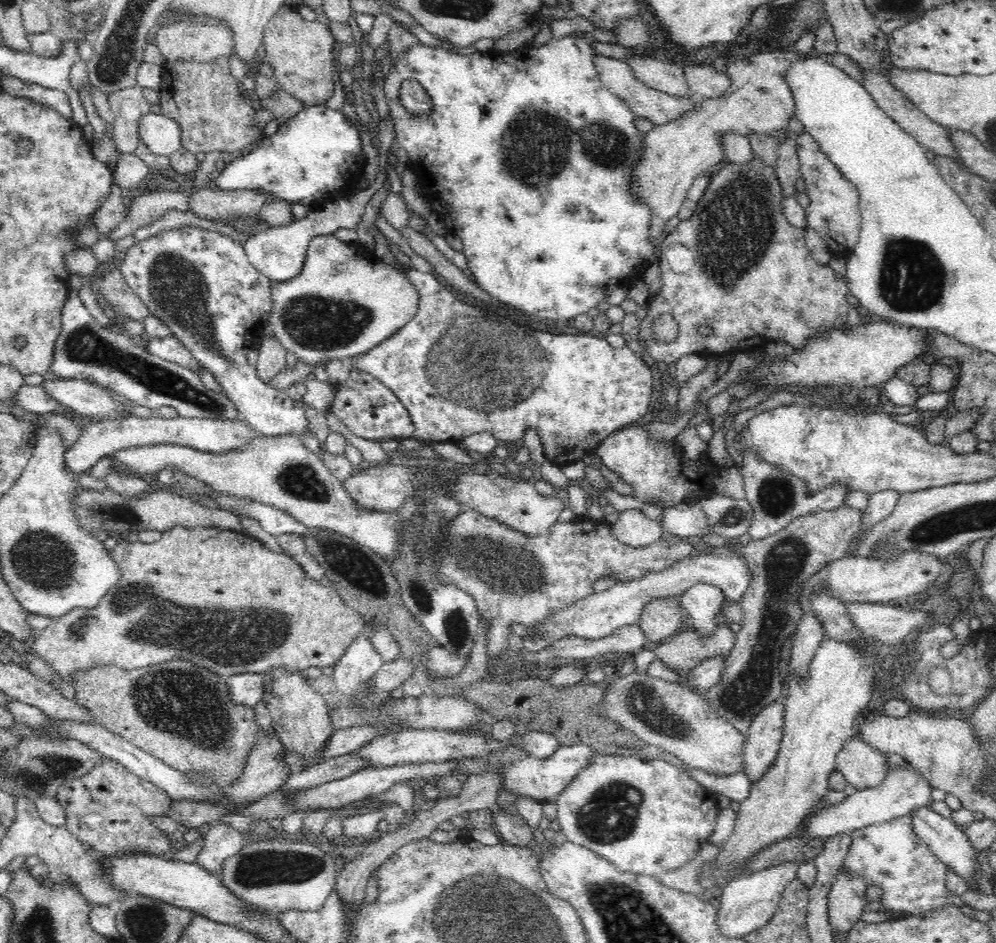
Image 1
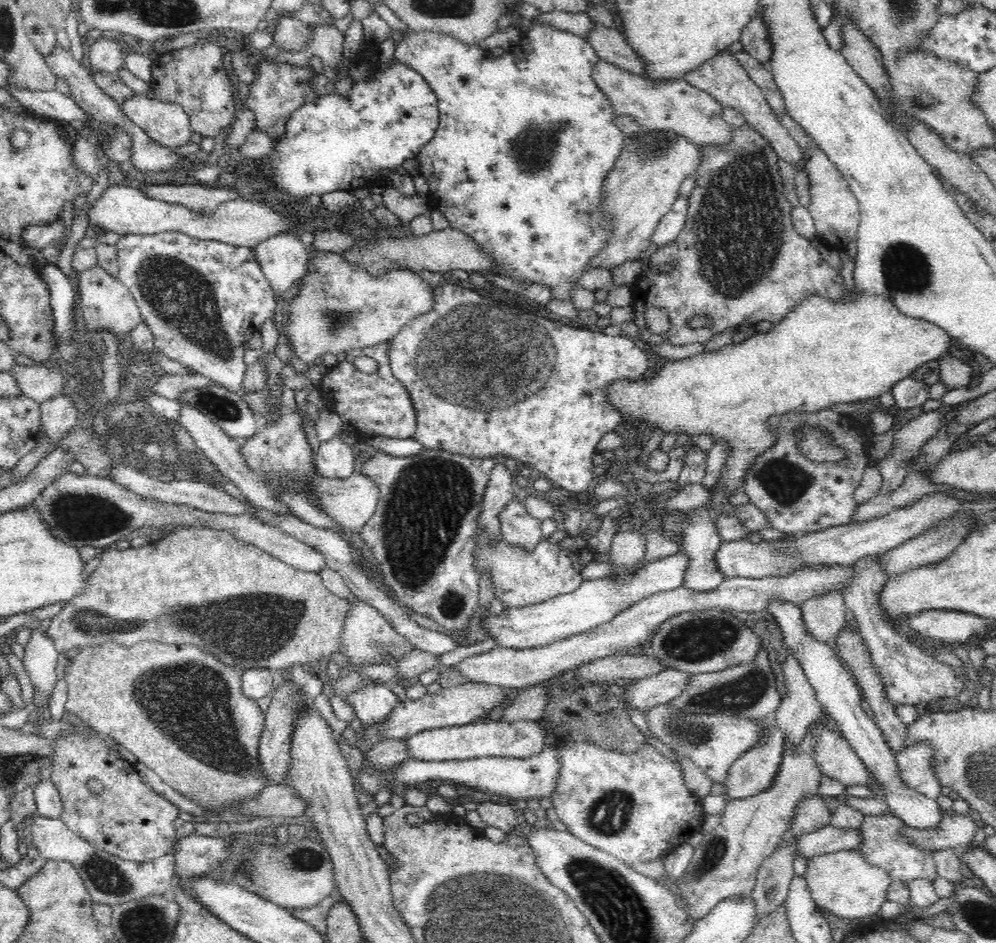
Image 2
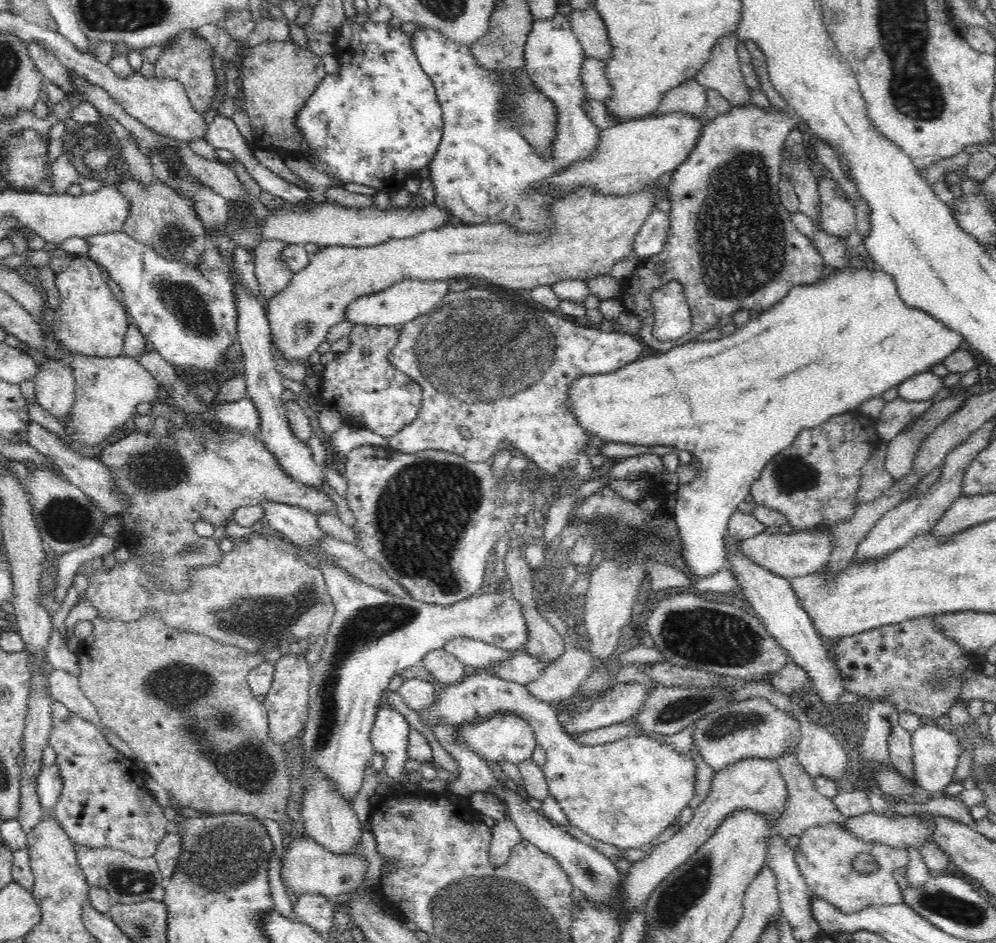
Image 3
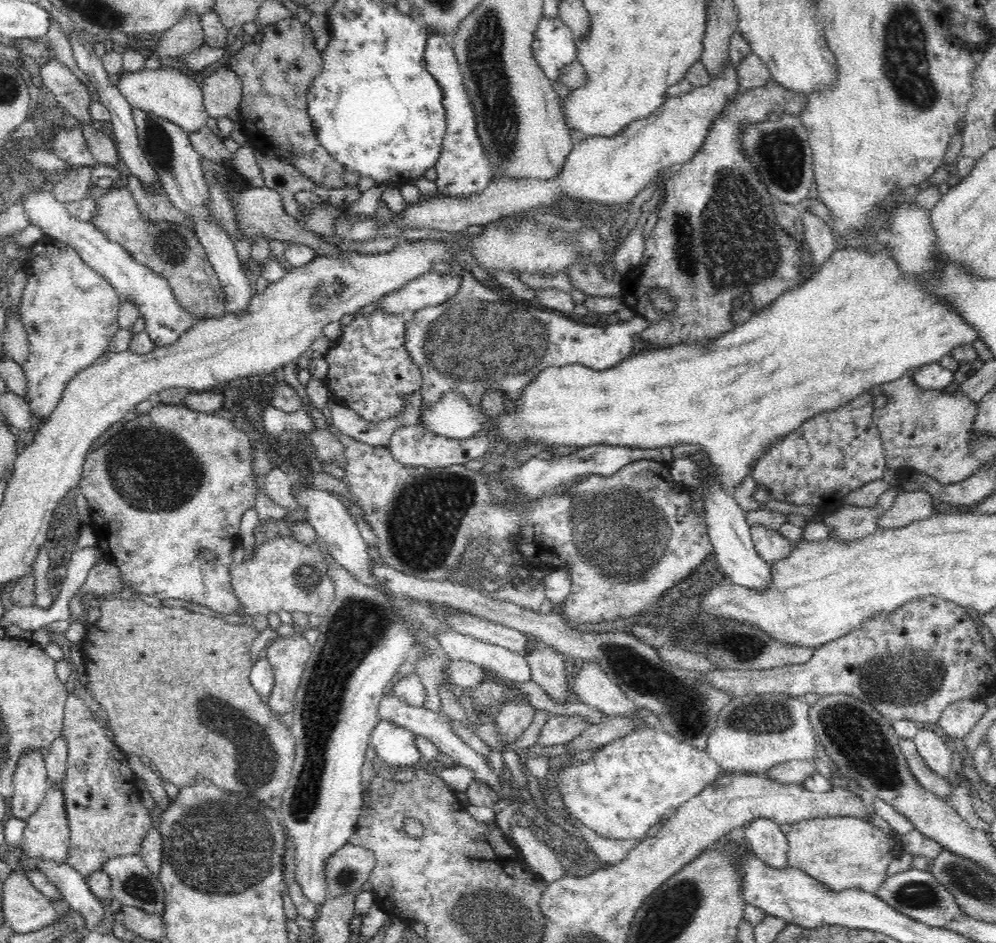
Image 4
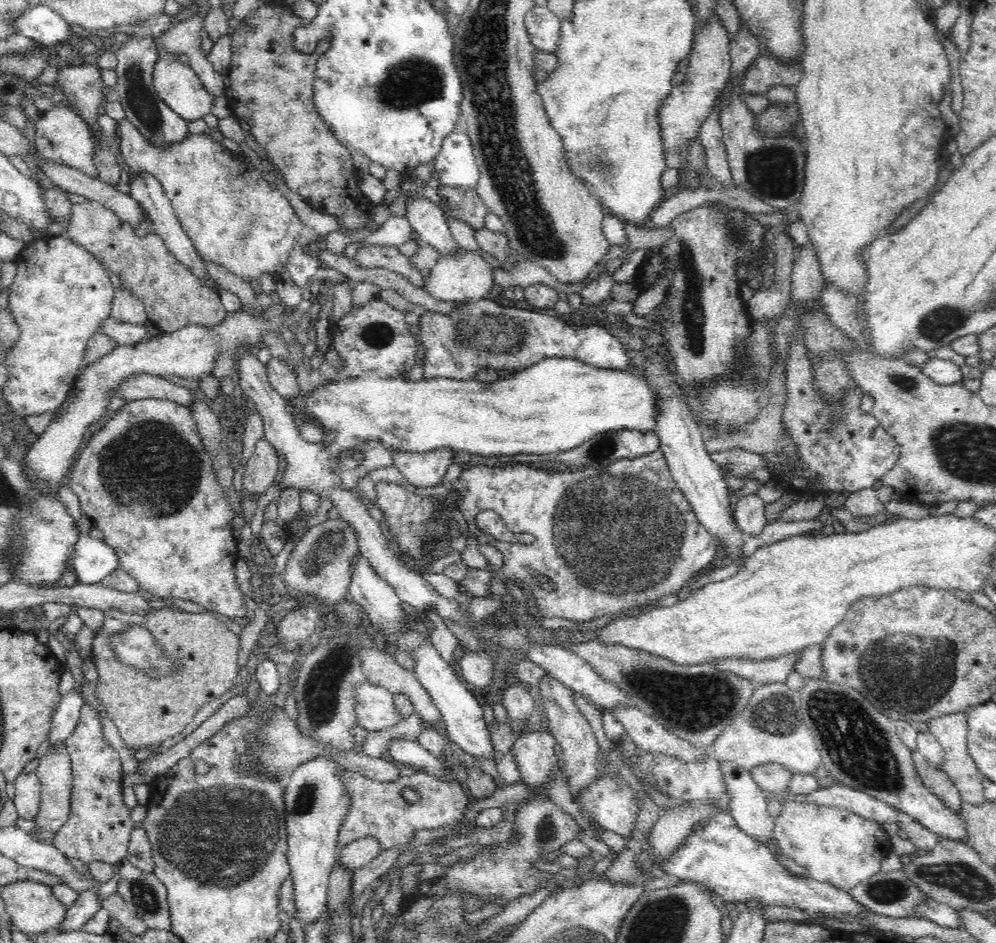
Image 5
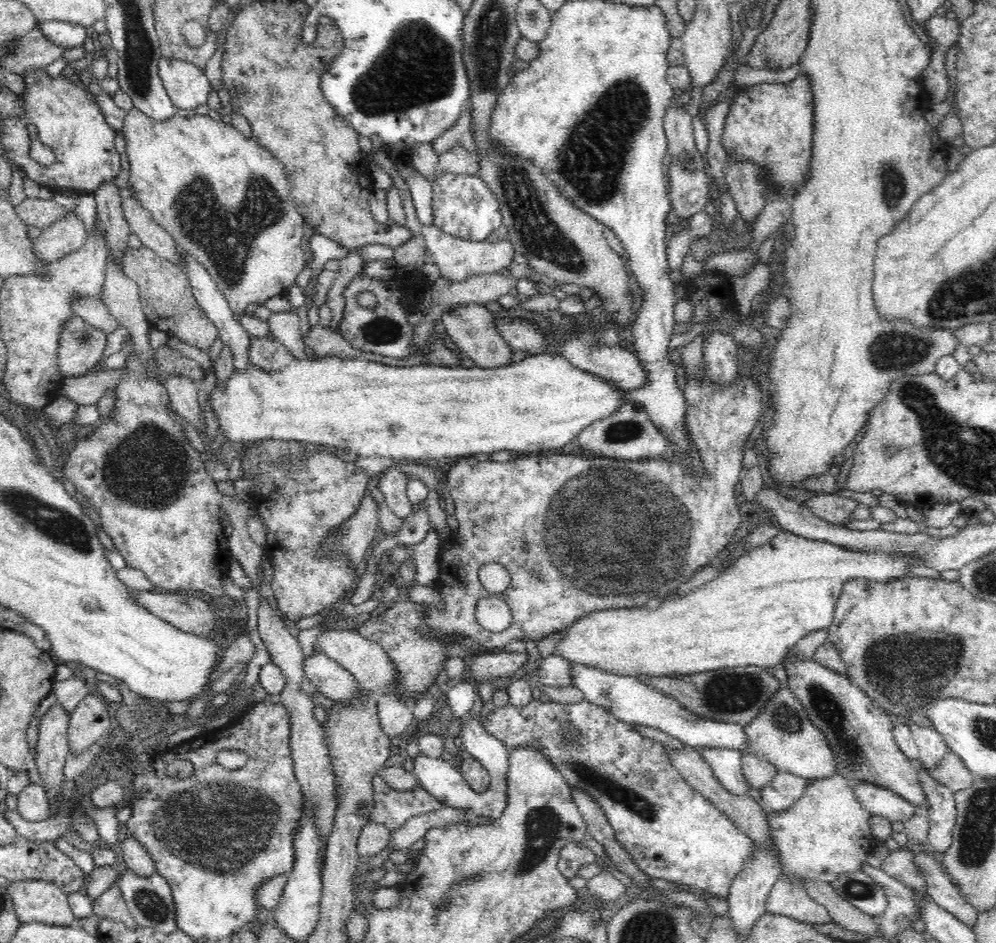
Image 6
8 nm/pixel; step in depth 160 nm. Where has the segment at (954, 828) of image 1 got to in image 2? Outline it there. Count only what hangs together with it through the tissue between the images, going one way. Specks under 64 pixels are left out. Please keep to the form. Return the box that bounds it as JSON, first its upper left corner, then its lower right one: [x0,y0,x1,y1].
[767,600,944,830]

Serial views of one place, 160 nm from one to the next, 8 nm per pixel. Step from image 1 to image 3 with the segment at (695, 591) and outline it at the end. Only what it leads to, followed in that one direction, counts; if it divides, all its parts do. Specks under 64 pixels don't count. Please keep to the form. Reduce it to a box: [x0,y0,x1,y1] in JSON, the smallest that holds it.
[568,264,965,578]

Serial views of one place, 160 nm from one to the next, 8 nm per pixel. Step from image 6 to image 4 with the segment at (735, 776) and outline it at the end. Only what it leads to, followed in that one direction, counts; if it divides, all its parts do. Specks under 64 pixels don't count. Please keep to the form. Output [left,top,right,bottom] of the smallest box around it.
[744,818,788,868]

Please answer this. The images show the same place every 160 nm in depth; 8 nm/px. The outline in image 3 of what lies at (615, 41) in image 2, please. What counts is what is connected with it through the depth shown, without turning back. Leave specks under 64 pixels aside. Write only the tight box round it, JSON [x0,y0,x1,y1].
[568,7,612,60]

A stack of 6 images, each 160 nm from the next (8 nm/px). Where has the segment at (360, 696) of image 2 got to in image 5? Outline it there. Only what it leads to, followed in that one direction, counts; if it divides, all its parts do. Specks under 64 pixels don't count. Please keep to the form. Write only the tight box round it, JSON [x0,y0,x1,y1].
[387,738,454,779]

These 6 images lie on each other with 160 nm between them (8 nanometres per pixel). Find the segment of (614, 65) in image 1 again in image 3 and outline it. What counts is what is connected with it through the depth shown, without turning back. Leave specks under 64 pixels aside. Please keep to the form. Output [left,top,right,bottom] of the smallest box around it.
[580,57,714,124]

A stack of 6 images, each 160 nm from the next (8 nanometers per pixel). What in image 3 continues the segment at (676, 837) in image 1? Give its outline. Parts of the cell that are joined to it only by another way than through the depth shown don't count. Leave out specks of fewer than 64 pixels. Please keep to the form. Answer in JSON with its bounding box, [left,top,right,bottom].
[417,672,696,850]

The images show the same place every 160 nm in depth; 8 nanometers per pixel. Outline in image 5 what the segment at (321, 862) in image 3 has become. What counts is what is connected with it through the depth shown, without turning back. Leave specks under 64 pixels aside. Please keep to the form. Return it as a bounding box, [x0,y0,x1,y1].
[337,837,379,870]

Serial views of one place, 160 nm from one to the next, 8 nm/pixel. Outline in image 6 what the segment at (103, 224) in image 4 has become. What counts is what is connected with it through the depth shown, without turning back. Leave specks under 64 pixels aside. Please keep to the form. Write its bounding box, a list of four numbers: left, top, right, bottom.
[33,212,219,352]

